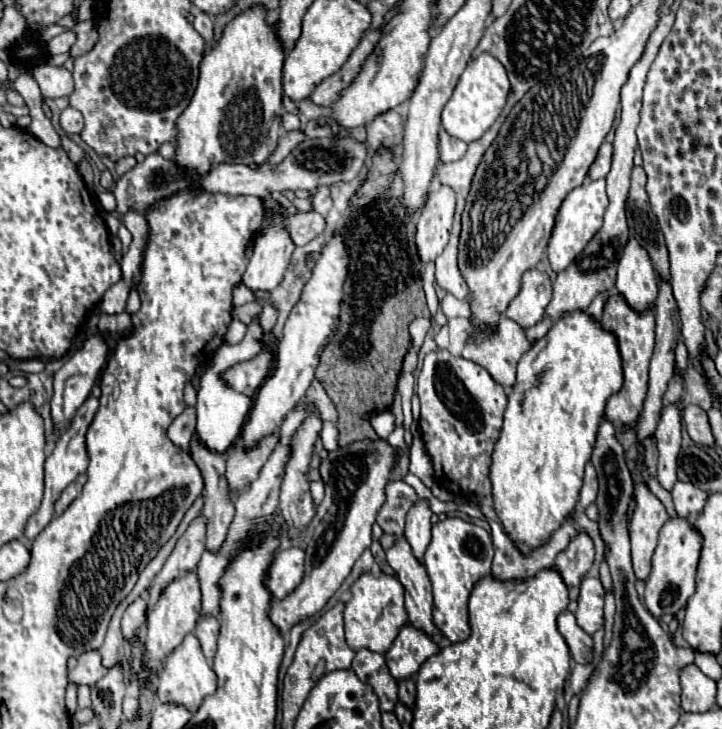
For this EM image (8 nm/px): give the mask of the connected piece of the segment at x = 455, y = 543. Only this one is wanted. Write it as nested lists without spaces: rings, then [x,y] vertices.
[[[445,518],[433,524],[433,538],[425,550],[423,564],[427,568],[435,602],[433,602],[433,624],[437,630],[449,638],[451,642],[461,642],[471,634],[469,618],[467,618],[467,600],[473,586],[489,574],[491,560],[493,560],[493,544],[491,534],[467,520],[461,518]]]

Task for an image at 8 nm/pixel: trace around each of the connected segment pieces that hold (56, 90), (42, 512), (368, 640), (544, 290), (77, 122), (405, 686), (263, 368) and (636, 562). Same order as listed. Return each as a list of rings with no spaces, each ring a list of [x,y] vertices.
[[[37,64],[33,70],[33,78],[37,80],[45,98],[61,98],[73,92],[73,76],[63,66],[57,68],[51,64]]]
[[[89,396],[89,398],[83,402],[83,406],[77,410],[77,414],[73,416],[73,422],[69,424],[67,432],[61,432],[61,436],[59,436],[53,452],[47,456],[47,460],[45,460],[45,496],[43,496],[43,502],[41,502],[39,512],[29,518],[27,528],[25,528],[25,536],[27,536],[29,540],[35,540],[35,536],[49,524],[49,520],[51,520],[51,516],[53,516],[53,504],[55,504],[55,500],[59,498],[59,494],[61,494],[79,474],[83,474],[83,472],[87,470],[89,456],[87,456],[87,450],[85,450],[85,432],[87,432],[91,420],[93,420],[97,408],[99,408],[99,400],[93,398],[93,396]]]
[[[363,572],[351,586],[351,598],[345,604],[343,620],[345,620],[345,640],[351,650],[369,648],[373,652],[385,654],[393,640],[399,634],[399,628],[407,622],[407,612],[403,604],[403,586],[395,576],[381,574],[375,576],[373,572]]]
[[[527,270],[521,278],[519,294],[509,302],[507,316],[521,328],[537,324],[545,316],[545,306],[551,300],[551,280],[543,270]]]
[[[71,106],[63,110],[61,114],[61,126],[67,134],[79,134],[83,130],[83,116],[79,110],[73,110]]]
[[[409,678],[409,680],[401,680],[399,682],[399,700],[403,704],[407,704],[409,708],[415,706],[415,682]]]
[[[263,348],[251,360],[239,362],[229,370],[225,370],[221,374],[221,380],[225,380],[225,384],[233,390],[253,396],[259,390],[259,386],[265,382],[265,378],[271,374],[271,366],[273,366],[273,352]]]
[[[645,482],[635,484],[635,508],[629,522],[633,570],[639,580],[645,580],[651,570],[651,556],[657,546],[659,530],[669,520],[665,506],[655,498]]]

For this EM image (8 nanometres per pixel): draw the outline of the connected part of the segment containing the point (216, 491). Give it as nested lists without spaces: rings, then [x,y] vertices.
[[[197,438],[189,442],[189,454],[205,478],[205,518],[207,518],[207,550],[219,554],[227,538],[235,508],[231,506],[229,486],[225,486],[225,458],[205,448]]]

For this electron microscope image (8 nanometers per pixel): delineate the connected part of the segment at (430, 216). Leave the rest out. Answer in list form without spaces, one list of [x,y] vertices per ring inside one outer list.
[[[433,186],[415,226],[417,252],[423,262],[435,262],[435,258],[447,246],[449,232],[453,226],[453,214],[455,192],[449,186]]]

